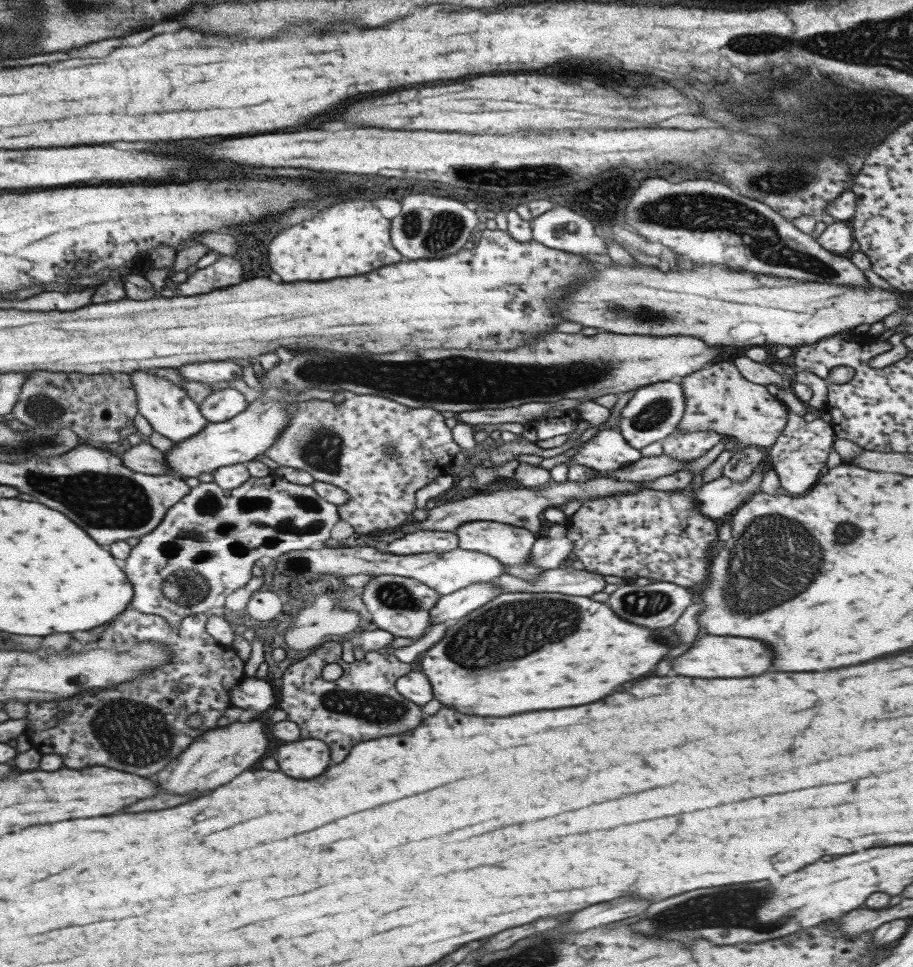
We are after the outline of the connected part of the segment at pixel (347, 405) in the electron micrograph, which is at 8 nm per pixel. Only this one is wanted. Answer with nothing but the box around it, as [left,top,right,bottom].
[262,395,463,535]

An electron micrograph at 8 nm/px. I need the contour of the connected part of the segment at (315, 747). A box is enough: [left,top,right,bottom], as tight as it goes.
[278,740,330,780]

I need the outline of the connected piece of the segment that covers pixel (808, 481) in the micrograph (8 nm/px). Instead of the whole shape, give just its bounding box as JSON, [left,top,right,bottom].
[770,413,834,495]

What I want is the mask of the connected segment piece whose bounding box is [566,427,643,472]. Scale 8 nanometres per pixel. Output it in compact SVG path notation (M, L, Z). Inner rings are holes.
M602 428L578 452L571 461L566 463L584 465L599 472L616 472L640 460L642 454L637 448L632 448L618 429Z

